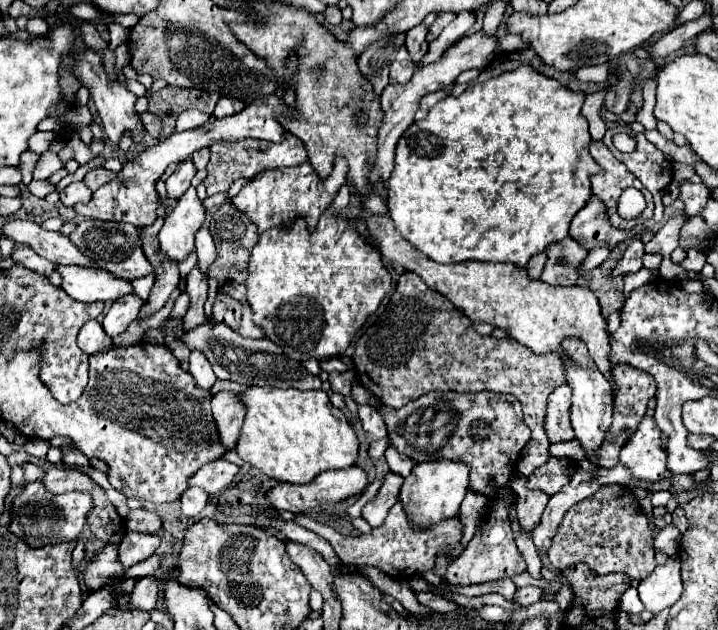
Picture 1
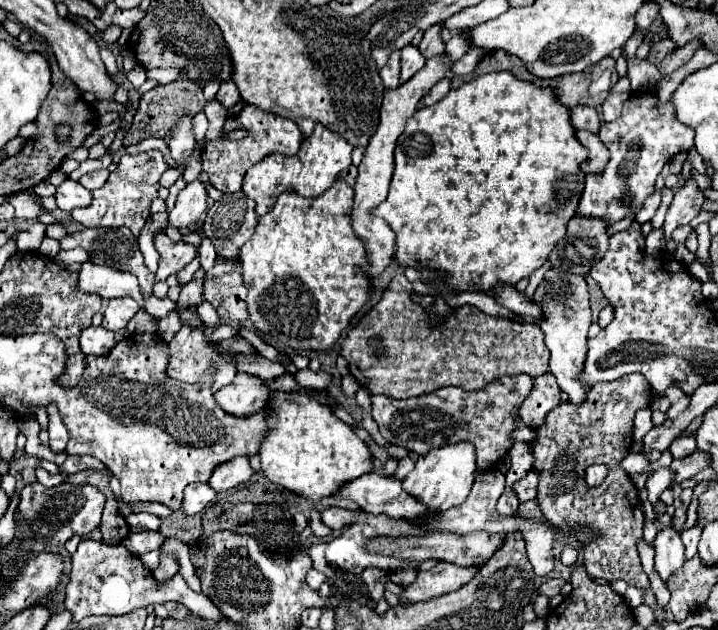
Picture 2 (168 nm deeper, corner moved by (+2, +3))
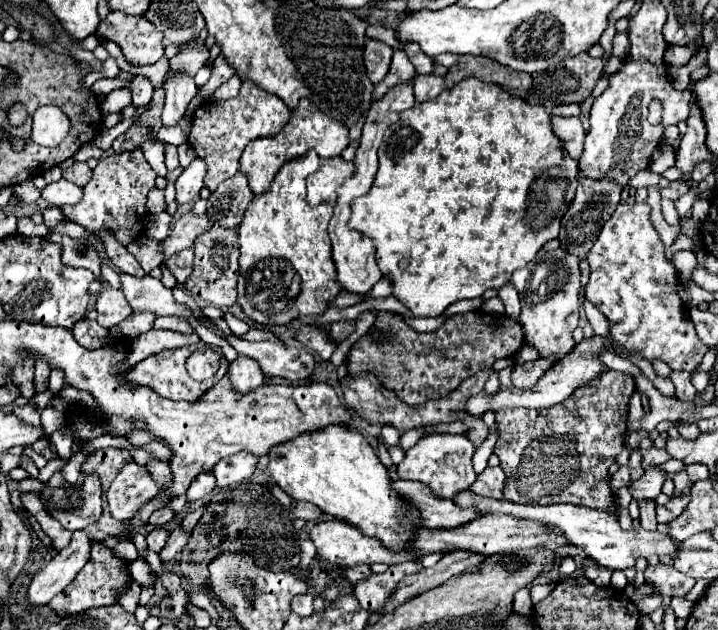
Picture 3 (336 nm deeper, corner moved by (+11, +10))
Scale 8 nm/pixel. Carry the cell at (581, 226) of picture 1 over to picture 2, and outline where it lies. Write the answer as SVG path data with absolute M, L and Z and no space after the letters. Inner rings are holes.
M653 91L631 95L631 99L623 103L621 115L611 123L603 123L599 129L599 137L611 151L611 157L601 175L587 175L577 213L583 217L601 217L613 225L623 219L631 207L633 211L639 211L643 201L653 193L653 185L665 163L681 149L689 149L693 145L693 135L695 131L677 119L673 103L665 103L661 109L657 93ZM625 195L633 195L629 207L621 203Z

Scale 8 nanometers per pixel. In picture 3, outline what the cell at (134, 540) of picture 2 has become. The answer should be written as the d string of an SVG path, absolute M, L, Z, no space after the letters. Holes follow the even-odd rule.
M156 528L156 530L152 530L152 532L146 536L148 548L152 548L154 552L160 552L160 550L164 548L166 540L168 540L168 530L164 530L164 528Z

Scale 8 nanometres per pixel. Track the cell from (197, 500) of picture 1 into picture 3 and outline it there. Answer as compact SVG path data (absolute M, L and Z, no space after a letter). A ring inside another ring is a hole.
M204 472L204 474L200 474L200 476L196 476L196 480L190 484L190 488L188 488L188 492L186 492L186 498L190 500L190 502L194 502L194 500L202 500L204 496L208 496L212 490L216 488L216 480L214 480L214 476L208 472Z

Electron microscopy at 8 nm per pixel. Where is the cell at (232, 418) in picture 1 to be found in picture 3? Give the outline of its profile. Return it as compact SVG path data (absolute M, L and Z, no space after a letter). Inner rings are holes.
M238 356L238 360L234 360L230 364L226 376L228 376L232 388L236 392L244 392L244 394L256 390L264 382L264 372L256 364L256 360L252 360L248 356Z

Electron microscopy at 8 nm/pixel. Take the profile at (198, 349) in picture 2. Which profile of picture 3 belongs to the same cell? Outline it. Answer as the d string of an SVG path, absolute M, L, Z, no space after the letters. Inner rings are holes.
M184 346L184 348L172 348L172 350L162 350L162 352L154 354L154 356L148 356L148 358L142 360L142 362L138 362L138 364L132 368L132 372L128 374L128 380L130 380L132 386L140 386L140 384L150 386L150 388L154 388L160 396L170 398L170 400L190 400L190 402L192 402L192 400L198 400L198 398L202 396L202 392L206 392L208 388L212 388L212 386L226 374L228 362L222 358L222 360L220 360L220 370L218 370L218 374L216 374L214 378L210 378L208 384L204 384L204 382L196 382L196 380L192 380L192 378L188 376L188 372L186 372L186 358L188 358L188 356L190 356L190 348L188 348L188 346Z

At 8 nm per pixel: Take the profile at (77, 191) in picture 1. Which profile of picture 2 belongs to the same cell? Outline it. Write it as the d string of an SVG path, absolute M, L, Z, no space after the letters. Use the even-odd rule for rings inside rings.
M65 179L59 187L57 187L57 193L55 193L55 201L57 201L57 207L61 211L73 211L77 207L89 207L91 203L91 193L79 185L77 181L73 179Z

